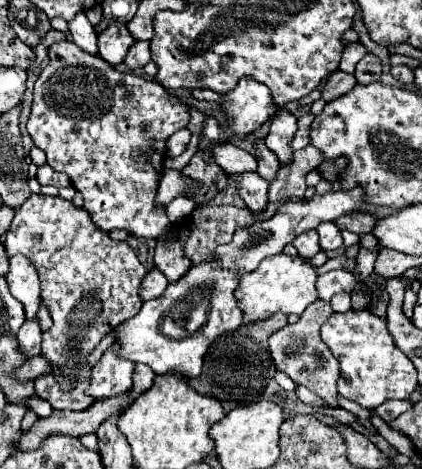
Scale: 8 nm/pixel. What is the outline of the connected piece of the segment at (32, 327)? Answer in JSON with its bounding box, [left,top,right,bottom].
[18,319,42,357]

